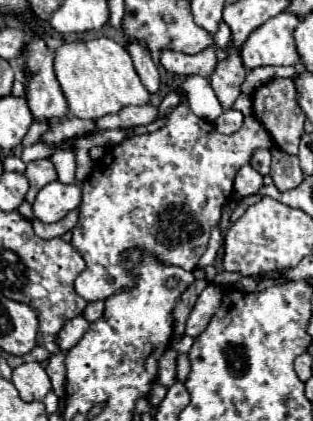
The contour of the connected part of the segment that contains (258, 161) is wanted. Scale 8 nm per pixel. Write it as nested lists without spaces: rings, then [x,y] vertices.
[[[259,149],[259,151],[251,157],[251,165],[253,165],[261,175],[269,175],[271,151],[269,151],[269,149]]]

